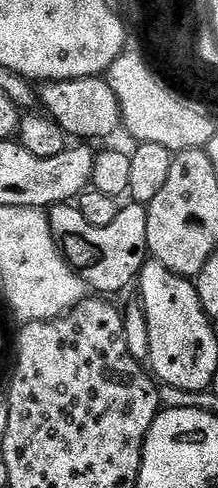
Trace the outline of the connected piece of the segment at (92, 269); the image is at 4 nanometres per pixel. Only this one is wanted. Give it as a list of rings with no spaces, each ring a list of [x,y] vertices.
[[[75,204],[50,207],[47,219],[63,257],[77,272],[82,272],[83,281],[92,291],[103,296],[115,296],[111,294],[119,294],[136,285],[143,265],[149,260],[146,205],[124,205],[117,220],[113,220],[113,224],[105,224],[105,228],[89,224]]]

